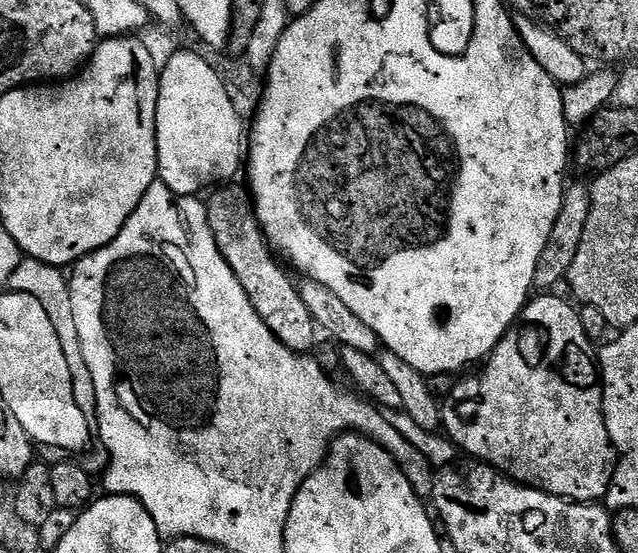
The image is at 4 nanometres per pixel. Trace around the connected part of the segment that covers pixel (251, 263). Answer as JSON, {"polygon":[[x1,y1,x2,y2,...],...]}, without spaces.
{"polygon":[[227,182,215,187,209,196,205,205,212,238,216,238,220,254,224,254,228,266,232,266,232,274,236,274,240,286,244,286,244,294,248,294,256,314,260,314,268,330,284,347,293,352,309,353,316,333,314,319,308,314,308,306,304,306,304,298,300,298,298,284,290,281,291,273,286,273,274,261,275,253,258,225,249,191,243,185,241,188,238,182]]}

